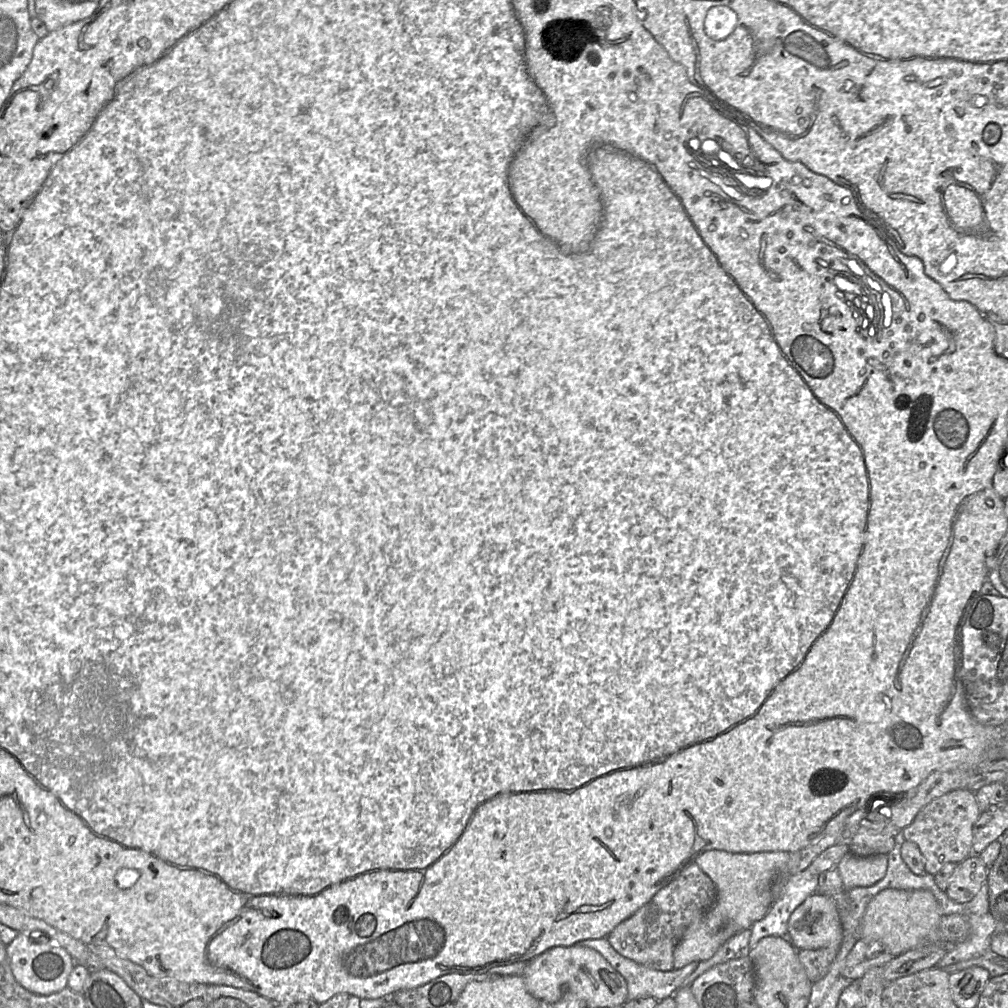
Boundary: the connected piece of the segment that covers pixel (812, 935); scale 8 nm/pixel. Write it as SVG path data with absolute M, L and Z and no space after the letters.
M815 893L800 904L788 920L791 944L797 949L840 948L843 929L833 900Z

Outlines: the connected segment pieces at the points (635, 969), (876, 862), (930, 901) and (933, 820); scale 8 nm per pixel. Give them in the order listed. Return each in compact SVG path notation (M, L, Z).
M607 938L588 939L576 943L599 952L626 980L628 1001L652 997L658 1002L671 997L699 962L672 971L659 971L636 963L619 954Z
M850 852L837 865L845 890L872 886L886 875L888 855L856 856Z
M887 888L867 905L859 927L860 939L881 943L894 957L924 943L925 937L938 924L942 912L929 890L899 890Z
M956 789L927 804L912 823L903 829L904 838L919 847L926 873L935 875L946 864L958 864L973 854L973 826L980 814L975 793L967 789Z

